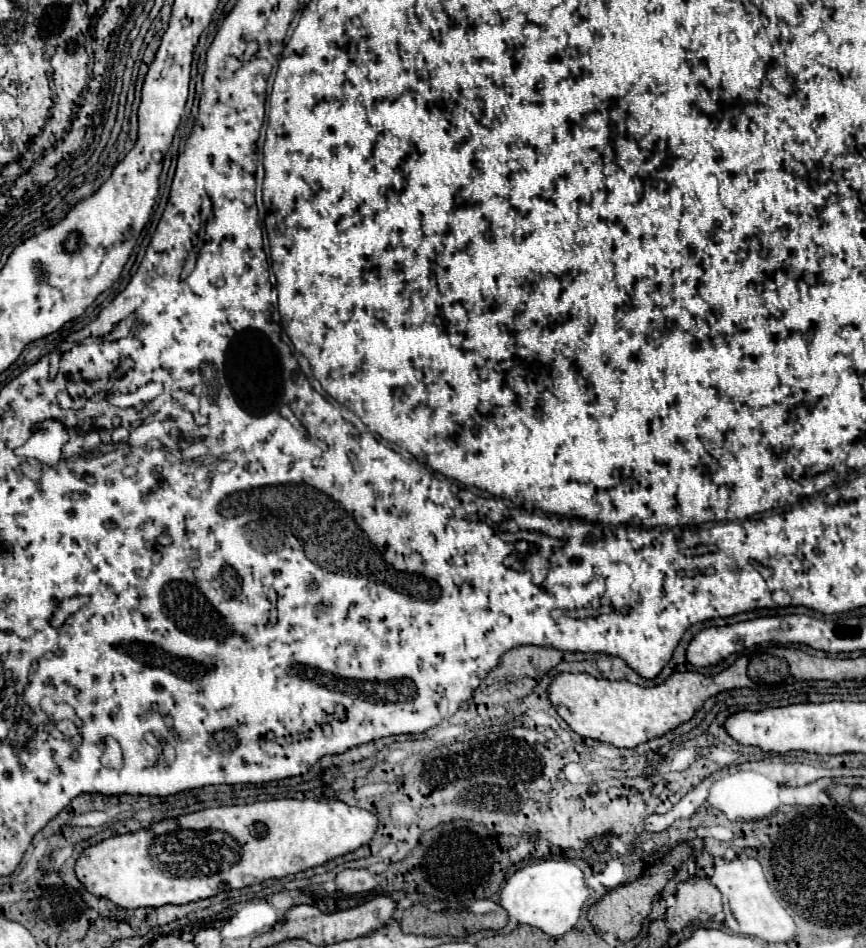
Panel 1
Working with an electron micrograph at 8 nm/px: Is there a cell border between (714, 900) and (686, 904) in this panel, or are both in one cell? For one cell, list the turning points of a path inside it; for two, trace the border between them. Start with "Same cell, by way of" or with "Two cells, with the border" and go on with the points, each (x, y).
Same cell, by way of (701, 897)

